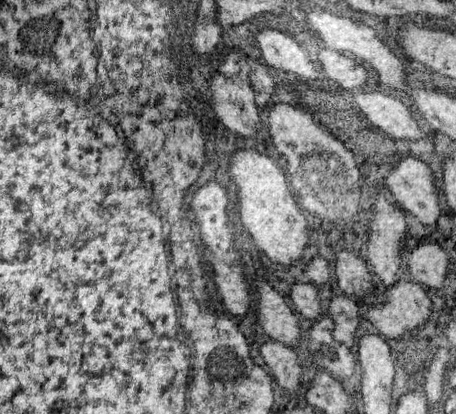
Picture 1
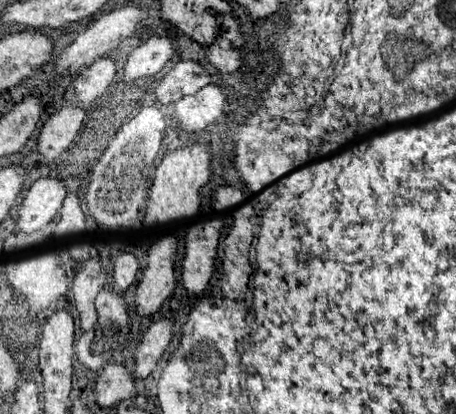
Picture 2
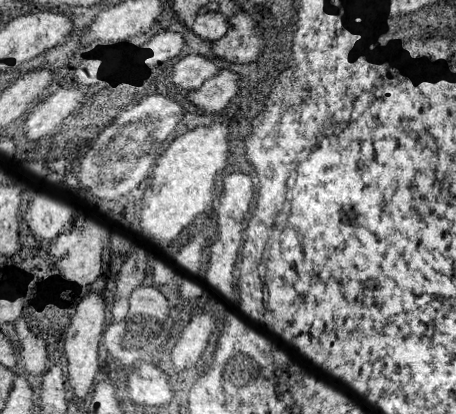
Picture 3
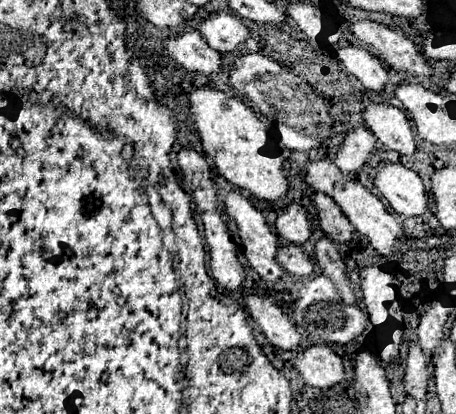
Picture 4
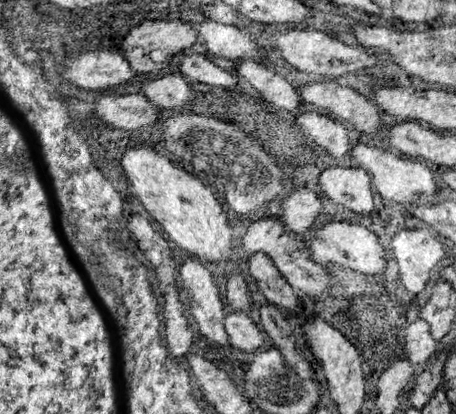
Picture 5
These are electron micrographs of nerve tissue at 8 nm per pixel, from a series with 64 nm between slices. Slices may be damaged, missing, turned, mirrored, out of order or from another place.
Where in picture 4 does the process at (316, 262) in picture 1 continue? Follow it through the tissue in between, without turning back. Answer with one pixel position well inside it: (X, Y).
(292, 224)

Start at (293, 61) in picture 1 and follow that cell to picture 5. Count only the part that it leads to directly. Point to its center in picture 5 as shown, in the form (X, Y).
(196, 68)

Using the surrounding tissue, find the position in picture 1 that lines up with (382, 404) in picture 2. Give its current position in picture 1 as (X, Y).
(43, 410)

